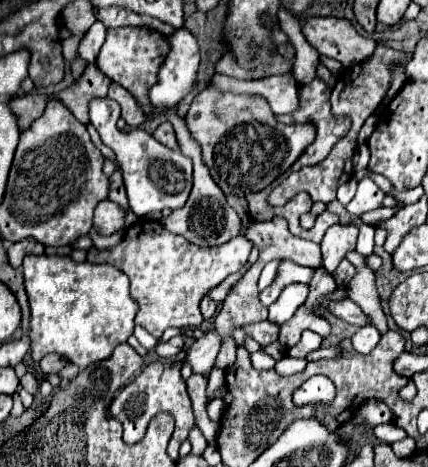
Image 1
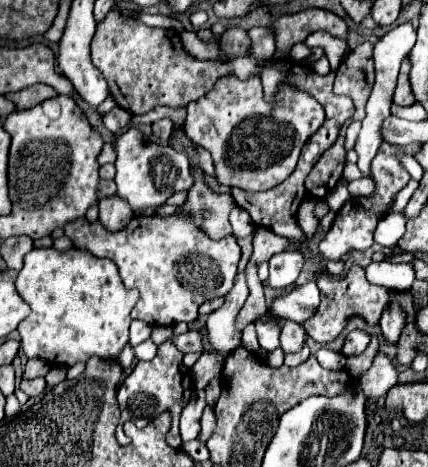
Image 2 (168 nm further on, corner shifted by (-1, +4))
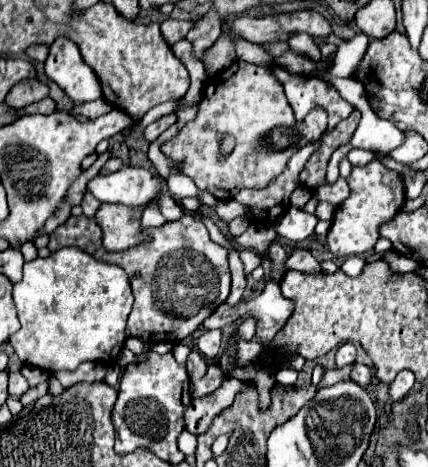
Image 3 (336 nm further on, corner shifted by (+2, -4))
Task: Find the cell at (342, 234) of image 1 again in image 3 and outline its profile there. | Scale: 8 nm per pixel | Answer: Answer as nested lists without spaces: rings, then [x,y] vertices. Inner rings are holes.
[[[369,162],[367,166],[353,166],[349,178],[349,198],[343,200],[333,216],[333,226],[327,232],[327,248],[335,256],[355,256],[373,250],[379,238],[379,224],[391,220],[405,204],[403,178],[397,172],[387,172],[381,162]]]

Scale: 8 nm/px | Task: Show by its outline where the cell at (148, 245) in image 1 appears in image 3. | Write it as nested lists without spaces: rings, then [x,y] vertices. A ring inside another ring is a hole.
[[[71,216],[63,226],[59,226],[49,236],[49,250],[55,252],[63,246],[77,246],[93,258],[109,264],[121,266],[133,288],[135,304],[127,318],[127,336],[137,336],[145,342],[181,342],[191,336],[211,312],[223,304],[229,296],[231,276],[227,264],[227,250],[215,244],[207,228],[193,220],[193,216],[183,216],[175,222],[167,222],[161,228],[145,230],[151,240],[127,248],[125,252],[107,252],[101,244],[101,228],[95,218]]]

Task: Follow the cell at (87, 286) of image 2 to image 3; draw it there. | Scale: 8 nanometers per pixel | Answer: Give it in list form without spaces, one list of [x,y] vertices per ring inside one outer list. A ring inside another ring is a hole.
[[[73,246],[61,248],[61,250],[53,252],[53,254],[49,254],[47,258],[35,258],[33,262],[27,262],[27,264],[23,266],[23,280],[13,286],[13,300],[15,300],[15,306],[17,306],[17,312],[19,312],[21,330],[15,332],[15,334],[9,338],[9,342],[11,342],[11,346],[15,348],[15,354],[19,356],[19,360],[21,360],[23,364],[37,366],[37,368],[41,368],[41,370],[45,370],[45,372],[53,372],[53,370],[61,370],[61,368],[65,368],[65,370],[75,370],[81,362],[113,364],[124,347],[125,338],[127,338],[127,334],[125,334],[125,320],[127,320],[127,316],[129,316],[129,312],[131,312],[131,306],[133,306],[133,294],[131,294],[129,278],[125,276],[125,270],[123,270],[123,268],[119,268],[119,266],[115,266],[115,264],[99,262],[99,260],[95,260],[93,256],[81,252],[79,248],[73,248]]]

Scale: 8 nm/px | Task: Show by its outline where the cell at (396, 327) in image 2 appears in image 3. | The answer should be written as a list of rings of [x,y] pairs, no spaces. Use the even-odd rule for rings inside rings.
[[[345,366],[345,368],[329,368],[329,370],[325,370],[325,374],[323,374],[323,378],[321,378],[321,382],[317,384],[317,390],[321,388],[321,386],[331,386],[331,384],[335,384],[335,382],[339,382],[339,380],[349,380],[349,370],[351,370],[351,366]]]

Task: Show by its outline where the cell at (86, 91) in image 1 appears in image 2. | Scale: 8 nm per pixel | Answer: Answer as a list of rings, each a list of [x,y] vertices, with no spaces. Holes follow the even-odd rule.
[[[36,84],[36,86],[30,86],[30,88],[24,88],[20,92],[10,92],[6,94],[8,100],[12,100],[16,104],[16,110],[28,110],[36,104],[42,104],[44,100],[48,98],[56,98],[56,90],[48,84]]]

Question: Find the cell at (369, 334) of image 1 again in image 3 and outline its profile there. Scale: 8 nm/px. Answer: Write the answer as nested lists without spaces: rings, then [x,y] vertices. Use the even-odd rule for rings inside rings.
[[[351,342],[339,346],[339,350],[335,354],[335,362],[337,362],[337,368],[343,368],[347,364],[353,364],[355,362],[355,346]]]

